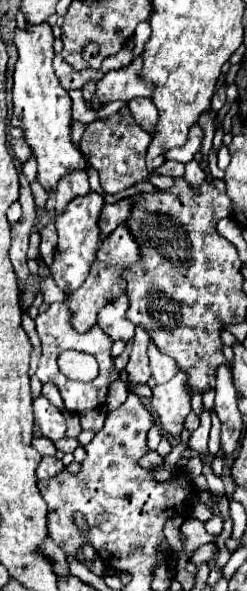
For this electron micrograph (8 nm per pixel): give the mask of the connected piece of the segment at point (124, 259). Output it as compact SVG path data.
M121 224L117 226L103 242L101 242L101 248L99 248L99 254L91 266L91 272L87 276L87 280L83 282L83 286L75 292L69 294L69 308L73 312L73 328L77 332L87 332L93 324L95 324L95 318L97 318L97 312L107 306L109 298L119 298L119 294L125 292L123 288L123 270L131 264L137 264L141 262L143 258L139 258L139 246L135 242L135 238L131 238L131 230L129 226Z

